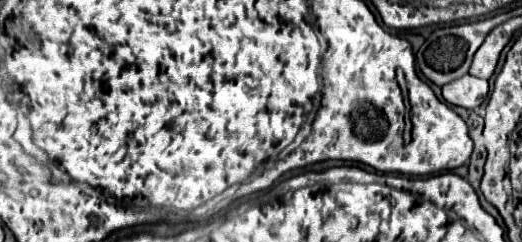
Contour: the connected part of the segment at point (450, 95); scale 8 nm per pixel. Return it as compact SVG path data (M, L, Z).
M465 74L463 78L457 78L455 82L445 84L441 90L443 90L443 98L449 104L463 106L463 108L477 108L479 104L485 102L489 84L487 84L487 80Z

